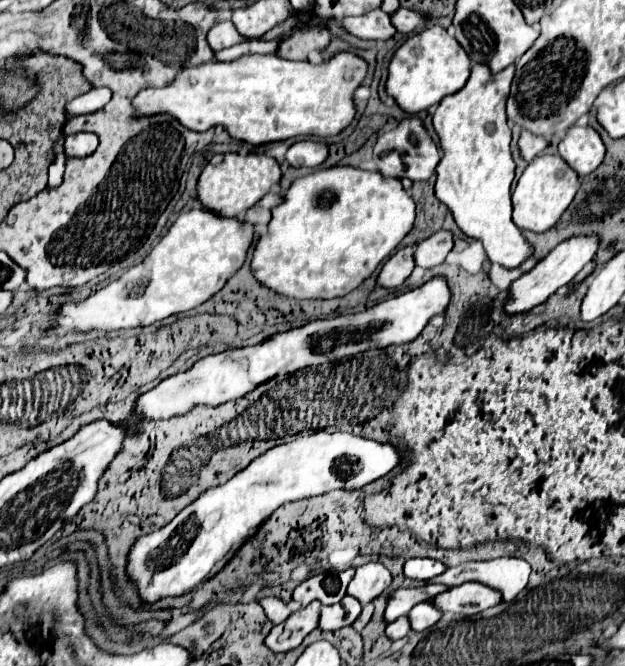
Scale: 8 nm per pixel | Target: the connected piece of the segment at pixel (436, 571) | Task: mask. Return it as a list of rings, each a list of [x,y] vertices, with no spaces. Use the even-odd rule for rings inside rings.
[[[408,559],[404,565],[404,575],[414,581],[428,581],[446,571],[446,565],[436,559]]]

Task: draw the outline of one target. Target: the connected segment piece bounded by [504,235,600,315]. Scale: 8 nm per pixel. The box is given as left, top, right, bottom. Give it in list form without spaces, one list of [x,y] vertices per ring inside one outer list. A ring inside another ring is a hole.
[[[578,235],[578,237],[570,237],[570,239],[562,241],[562,243],[558,243],[532,271],[524,273],[520,279],[510,283],[508,301],[504,303],[504,313],[506,315],[528,313],[536,305],[546,303],[546,299],[550,295],[554,295],[560,287],[568,285],[594,259],[594,255],[598,251],[598,245],[600,245],[598,235]]]

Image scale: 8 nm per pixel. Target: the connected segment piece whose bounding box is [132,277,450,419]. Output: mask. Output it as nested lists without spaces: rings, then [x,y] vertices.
[[[434,277],[422,287],[416,287],[404,295],[390,297],[368,307],[362,313],[338,315],[334,319],[310,321],[298,329],[286,333],[276,333],[274,337],[244,349],[228,349],[218,355],[202,357],[194,363],[190,371],[176,373],[164,379],[152,391],[140,395],[138,407],[132,419],[168,419],[172,415],[182,415],[192,405],[220,405],[222,401],[232,401],[254,391],[258,385],[278,377],[296,373],[304,367],[316,367],[342,357],[352,357],[368,349],[382,349],[388,345],[402,345],[414,341],[430,317],[444,313],[450,303],[450,291],[444,279]]]

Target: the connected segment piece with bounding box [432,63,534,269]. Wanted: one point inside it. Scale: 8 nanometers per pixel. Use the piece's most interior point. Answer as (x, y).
(474, 175)

